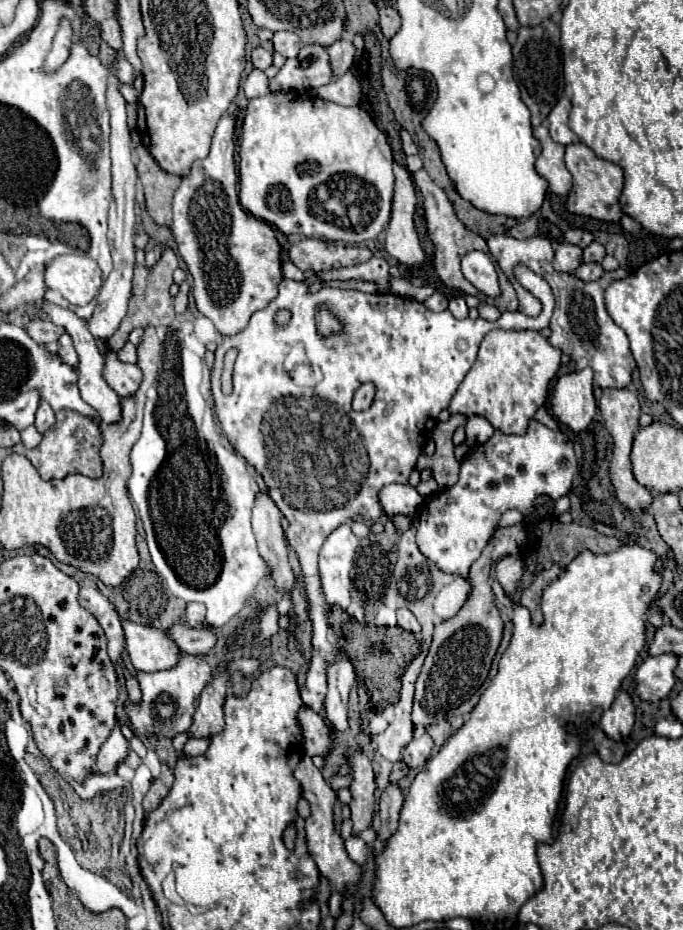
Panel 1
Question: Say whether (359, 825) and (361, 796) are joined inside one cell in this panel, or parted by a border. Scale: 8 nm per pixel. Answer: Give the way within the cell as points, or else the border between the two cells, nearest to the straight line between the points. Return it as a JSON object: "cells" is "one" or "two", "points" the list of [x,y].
{"cells":"one","points":[[359,811]]}

